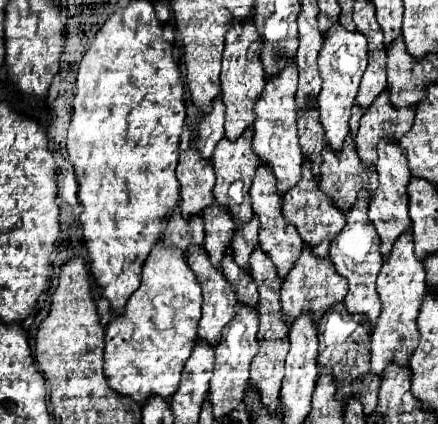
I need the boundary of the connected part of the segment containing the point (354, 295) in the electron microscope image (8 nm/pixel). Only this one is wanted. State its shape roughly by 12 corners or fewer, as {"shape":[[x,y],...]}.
{"shape":[[366,210],[346,212],[328,258],[348,280],[344,306],[376,324],[380,240]]}

